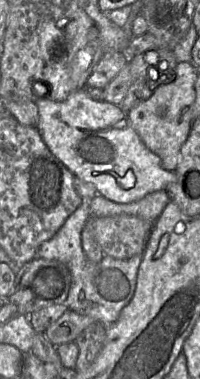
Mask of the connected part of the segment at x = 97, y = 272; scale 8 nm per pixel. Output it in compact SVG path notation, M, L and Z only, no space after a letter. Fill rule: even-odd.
M159 190L145 195L143 198L131 203L118 203L101 194L92 199L82 199L80 206L69 215L61 228L49 240L43 242L34 258L56 260L64 263L71 273L71 287L64 302L68 310L86 315L100 322L107 328L119 317L121 310L132 299L143 253L129 259L115 259L104 255L100 262L87 259L82 249L81 233L91 217L105 217L120 214L138 216L154 224L164 208L171 200L167 190Z

